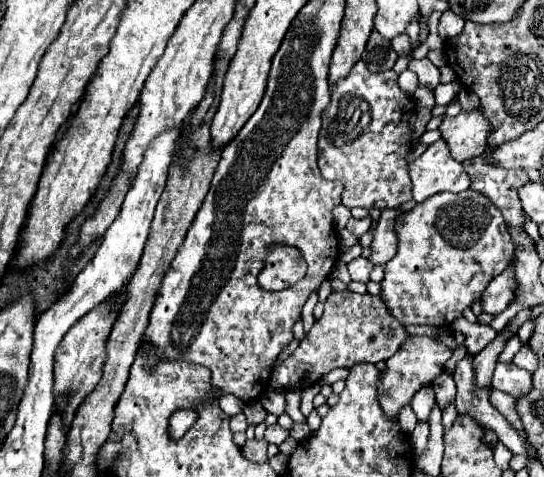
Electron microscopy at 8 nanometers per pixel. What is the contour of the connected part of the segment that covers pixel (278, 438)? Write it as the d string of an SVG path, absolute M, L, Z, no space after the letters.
M271 425L271 427L267 427L267 431L265 431L265 441L267 441L267 443L281 445L287 437L289 437L289 431L285 431L285 429L279 427L279 425Z

